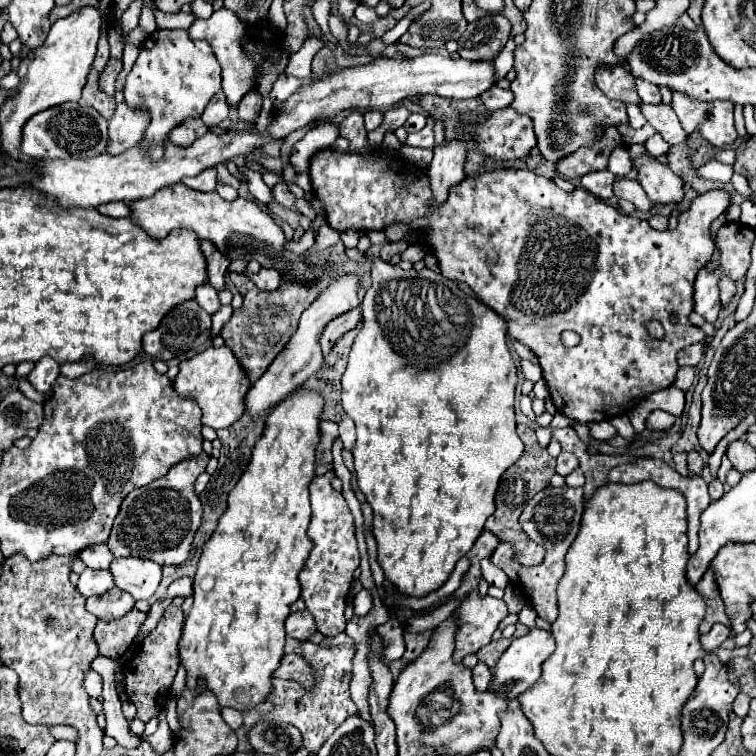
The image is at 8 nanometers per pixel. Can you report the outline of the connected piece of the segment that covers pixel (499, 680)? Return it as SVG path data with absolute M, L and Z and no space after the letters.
M532 628L526 636L516 638L508 650L500 656L498 664L494 666L494 676L490 680L488 690L496 696L502 696L504 700L514 700L522 692L526 692L530 686L534 686L540 678L540 664L554 652L554 636L550 630Z

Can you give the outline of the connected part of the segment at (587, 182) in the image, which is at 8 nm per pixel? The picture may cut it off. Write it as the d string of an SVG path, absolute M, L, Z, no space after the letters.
M600 170L600 172L588 172L586 176L580 178L582 188L586 188L590 194L608 200L612 198L612 184L614 184L614 174L608 170Z

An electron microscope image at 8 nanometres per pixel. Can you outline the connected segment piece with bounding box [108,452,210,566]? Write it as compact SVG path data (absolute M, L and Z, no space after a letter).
M202 452L174 464L166 476L150 482L148 486L132 490L120 506L114 520L108 548L114 556L138 556L152 560L160 566L176 566L186 562L192 538L200 526L202 506L194 494L196 478L206 470L210 454Z

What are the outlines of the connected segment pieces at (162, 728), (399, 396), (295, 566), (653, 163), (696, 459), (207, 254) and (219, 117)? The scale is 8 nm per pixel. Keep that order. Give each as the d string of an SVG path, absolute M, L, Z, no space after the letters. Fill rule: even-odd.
M166 708L158 714L158 720L160 720L158 730L156 730L152 736L148 736L148 742L150 742L158 752L164 752L164 750L168 750L168 748L174 744L174 736L172 736L170 726L168 726L168 722L166 722Z
M380 256L372 258L372 286L368 288L362 300L362 328L352 344L348 368L342 376L342 406L344 412L356 422L358 440L352 450L354 454L354 470L358 478L358 486L366 496L366 502L374 510L374 536L378 542L378 562L384 568L386 578L404 594L408 596L426 596L428 592L438 590L452 574L456 562L474 546L476 538L484 530L484 520L494 512L494 494L500 482L500 476L518 462L524 452L524 444L516 434L516 414L514 414L514 390L518 384L516 364L508 350L508 336L506 336L506 320L496 314L492 308L482 304L480 300L468 296L458 288L456 282L436 274L428 268L416 270L402 270L400 266L392 266L384 262ZM410 322L418 330L418 342L424 350L404 350L404 328L408 330Z
M298 388L292 396L272 408L266 418L262 438L254 446L254 456L242 474L242 480L228 496L228 508L218 522L212 538L204 544L198 570L194 576L194 606L184 622L180 638L180 660L186 668L186 684L194 688L202 676L216 694L220 706L232 706L240 712L262 702L270 690L272 672L284 656L284 620L290 604L300 596L298 572L314 546L308 536L310 526L310 482L316 476L316 446L320 442L320 416L324 396Z
M644 152L632 158L632 166L636 170L636 180L654 204L672 204L682 200L682 180L652 154Z
M696 450L688 452L688 470L690 470L692 474L702 474L704 466L706 466L706 464L704 464L704 458L702 458L700 452L696 452Z
M208 240L202 242L202 252L204 252L204 258L206 258L206 272L208 272L210 284L212 284L216 290L224 290L224 274L226 274L226 270L228 270L230 260L224 258L224 256L214 248L214 244L210 244Z
M218 92L214 96L214 100L210 100L210 104L206 106L206 110L202 112L202 122L212 128L212 126L218 126L222 120L226 120L228 116L228 104L226 104L226 98L222 92Z

